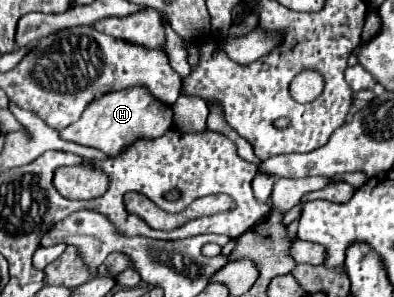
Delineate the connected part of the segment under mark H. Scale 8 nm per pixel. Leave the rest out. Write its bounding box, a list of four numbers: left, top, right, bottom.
[59,88,173,158]

